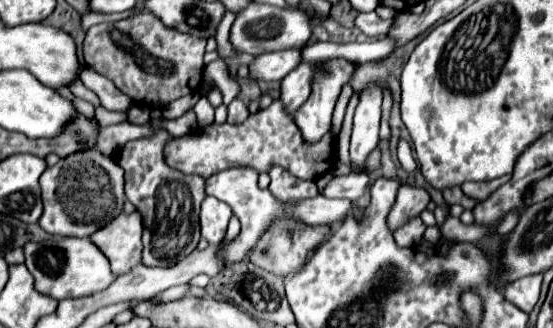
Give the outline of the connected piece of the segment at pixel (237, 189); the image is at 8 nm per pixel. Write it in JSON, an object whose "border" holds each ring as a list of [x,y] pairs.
{"border":[[[229,168],[225,172],[217,172],[207,180],[205,190],[209,196],[215,196],[217,200],[229,204],[233,214],[241,222],[241,234],[237,236],[237,240],[225,242],[217,252],[221,256],[221,260],[225,260],[225,264],[233,264],[233,262],[237,262],[237,256],[245,256],[249,252],[249,248],[253,248],[253,244],[257,242],[257,236],[261,236],[261,230],[265,232],[265,226],[269,226],[273,220],[277,220],[277,216],[281,216],[281,212],[283,212],[281,204],[277,204],[277,200],[273,200],[271,192],[261,190],[257,186],[257,172],[253,168]]]}

